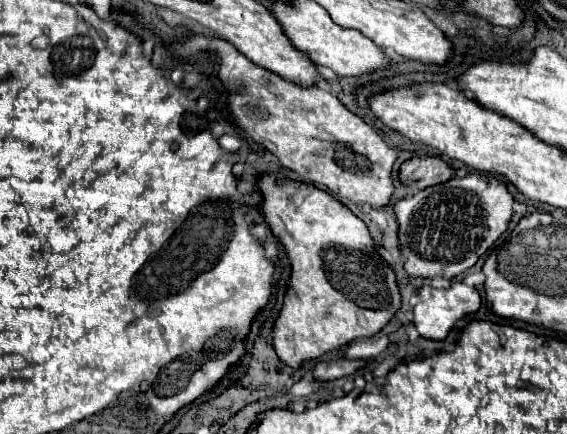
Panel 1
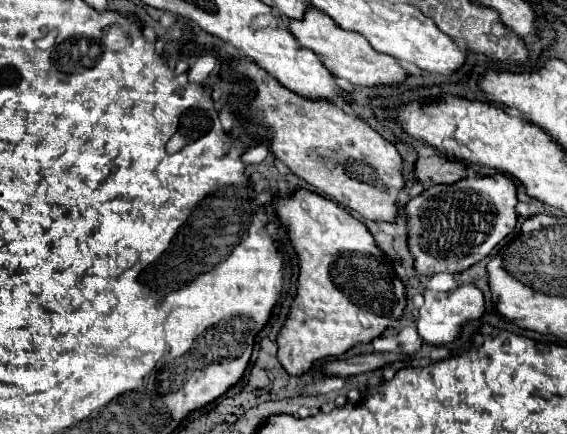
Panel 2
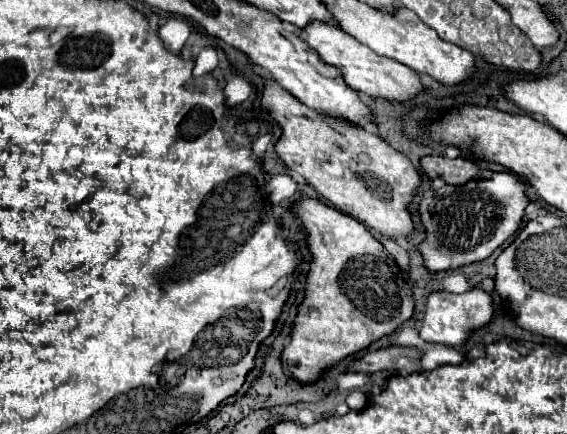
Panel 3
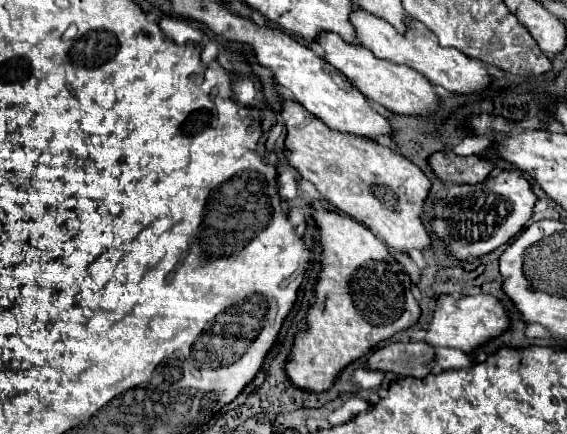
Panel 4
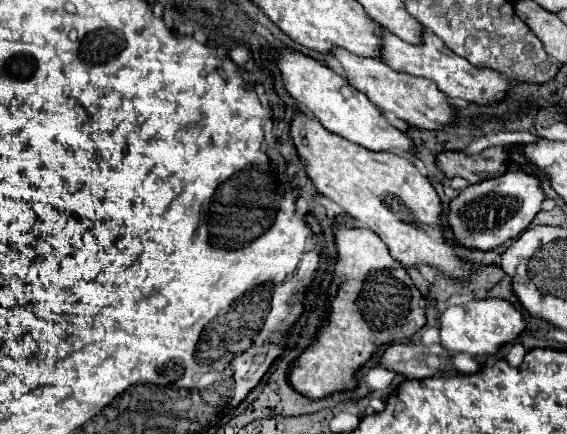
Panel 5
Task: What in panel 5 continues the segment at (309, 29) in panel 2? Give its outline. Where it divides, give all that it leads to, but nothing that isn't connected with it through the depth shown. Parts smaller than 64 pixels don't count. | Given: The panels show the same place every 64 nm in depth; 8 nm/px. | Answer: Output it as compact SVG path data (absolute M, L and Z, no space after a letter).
M338 48L338 52L330 52L330 54L342 64L342 68L346 72L346 80L354 88L364 92L380 110L388 110L388 112L396 114L400 120L414 124L422 130L440 130L444 124L452 122L454 110L448 104L446 96L436 88L434 82L422 80L418 76L410 76L406 72L394 72L382 60L354 56L352 52L342 52L342 48Z

